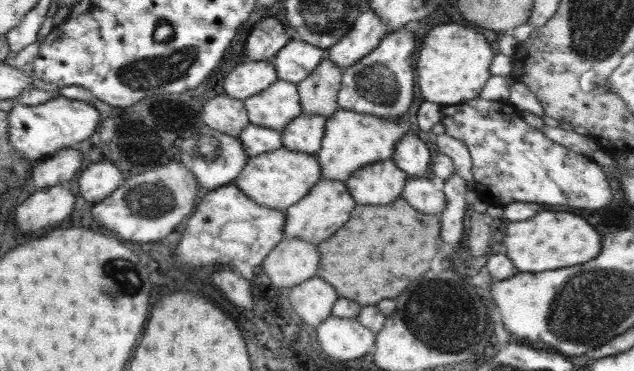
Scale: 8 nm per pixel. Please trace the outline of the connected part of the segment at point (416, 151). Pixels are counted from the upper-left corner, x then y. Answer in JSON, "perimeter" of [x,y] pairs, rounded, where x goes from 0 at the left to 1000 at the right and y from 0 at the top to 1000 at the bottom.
{"perimeter":[[[653,356],[637,358],[618,412],[621,442],[642,480],[650,474],[674,477],[681,439],[675,388],[669,385]]]}

